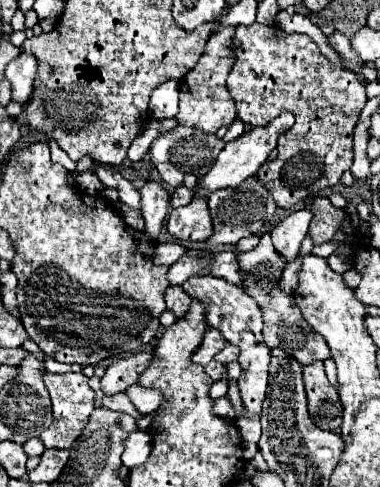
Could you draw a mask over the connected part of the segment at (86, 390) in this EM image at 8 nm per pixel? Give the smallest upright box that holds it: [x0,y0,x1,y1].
[40,372,94,448]

